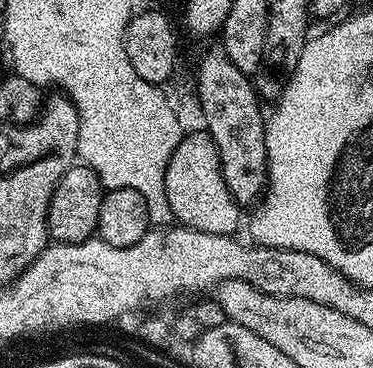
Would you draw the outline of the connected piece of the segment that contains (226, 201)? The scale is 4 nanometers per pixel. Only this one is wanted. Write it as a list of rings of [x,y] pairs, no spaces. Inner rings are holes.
[[[198,129],[183,134],[180,145],[172,153],[168,161],[168,169],[164,173],[164,186],[167,190],[168,203],[175,220],[183,227],[191,227],[200,233],[216,233],[217,235],[234,235],[238,227],[238,204],[232,197],[228,185],[224,185],[224,173],[220,169],[220,157],[216,153],[216,145],[206,130]]]

